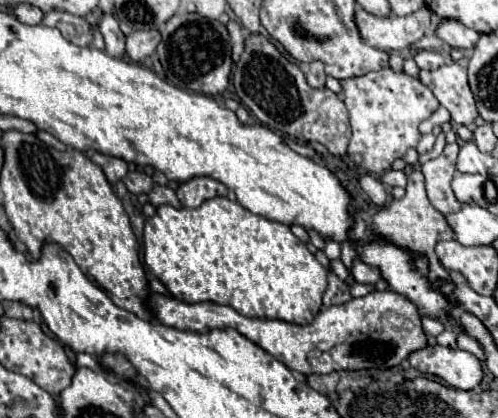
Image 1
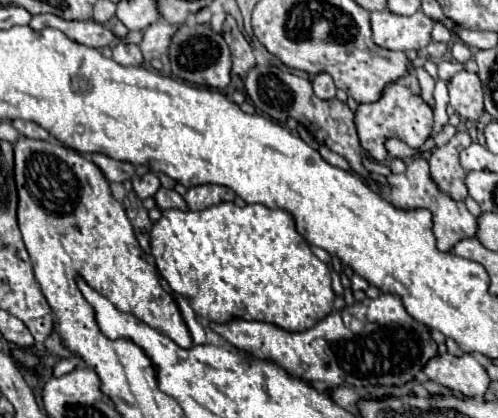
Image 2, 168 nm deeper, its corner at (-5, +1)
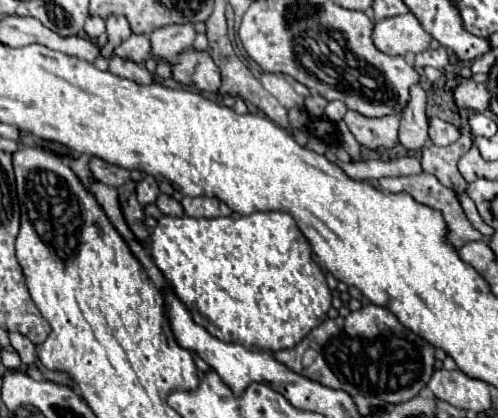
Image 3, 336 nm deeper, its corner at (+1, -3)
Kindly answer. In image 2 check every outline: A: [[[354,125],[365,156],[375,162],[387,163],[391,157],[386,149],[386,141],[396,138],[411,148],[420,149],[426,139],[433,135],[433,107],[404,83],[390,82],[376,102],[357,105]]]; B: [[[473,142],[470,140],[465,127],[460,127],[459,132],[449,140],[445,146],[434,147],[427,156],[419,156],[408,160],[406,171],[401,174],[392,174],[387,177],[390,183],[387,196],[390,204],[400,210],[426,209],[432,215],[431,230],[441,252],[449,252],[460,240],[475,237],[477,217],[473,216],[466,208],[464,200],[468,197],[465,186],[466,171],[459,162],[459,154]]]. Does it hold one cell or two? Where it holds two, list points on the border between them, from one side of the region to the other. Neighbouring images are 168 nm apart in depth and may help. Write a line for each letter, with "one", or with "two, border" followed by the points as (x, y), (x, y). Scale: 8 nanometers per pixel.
A: one
B: two, border (426, 156), (429, 173), (435, 185), (452, 200), (463, 201)

